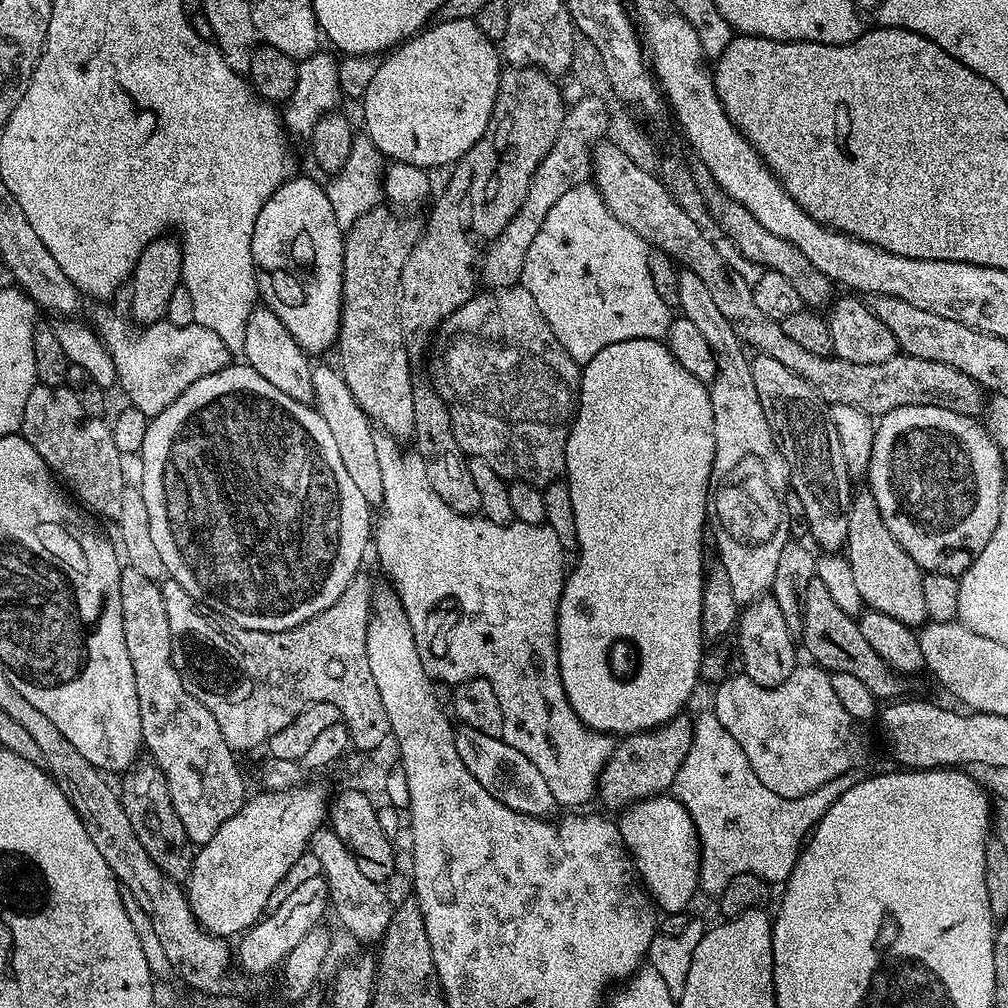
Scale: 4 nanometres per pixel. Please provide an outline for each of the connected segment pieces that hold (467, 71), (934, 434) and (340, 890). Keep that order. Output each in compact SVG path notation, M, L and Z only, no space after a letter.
M441 19L439 23L440 24L433 23L431 26L425 27L423 30L417 32L411 40L403 41L399 46L391 49L391 51L377 63L374 78L370 82L370 86L362 98L362 105L364 104L363 131L371 138L379 152L389 161L398 164L413 164L415 168L422 168L425 170L432 170L435 164L449 163L448 165L451 165L453 162L459 161L460 157L466 155L467 152L476 145L478 138L482 138L482 134L490 122L492 111L496 105L496 95L498 94L500 73L502 71L502 56L498 51L497 45L493 43L493 41L488 40L486 34L482 34L482 30L478 30L475 19Z
M902 406L895 408L886 413L885 416L879 417L876 424L876 437L872 447L872 457L868 463L866 480L869 480L870 490L878 502L878 510L894 538L914 558L914 562L925 573L937 572L947 576L959 577L982 554L986 542L990 542L990 534L994 534L994 526L998 526L1000 521L1000 503L1006 494L1004 488L1004 468L1006 462L1000 456L1000 448L992 439L992 433L979 419L964 416L954 408L939 408L938 406Z
M325 826L312 835L310 851L318 858L321 873L327 882L329 903L341 924L349 934L366 944L379 943L389 928L394 904L386 890L377 882L367 878L359 869L357 860L344 845L344 840L331 827Z

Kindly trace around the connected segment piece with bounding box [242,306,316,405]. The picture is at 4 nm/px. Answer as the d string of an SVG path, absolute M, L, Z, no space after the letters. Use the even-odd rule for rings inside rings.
M257 306L252 309L248 316L242 356L243 359L248 359L245 360L247 367L262 374L262 378L266 378L270 386L282 390L282 394L290 394L294 402L302 402L306 405L313 403L316 391L312 381L313 365L308 364L309 353L300 347L297 340L290 334L290 330L286 330L286 326L280 321L278 314L274 314L274 310L266 306Z

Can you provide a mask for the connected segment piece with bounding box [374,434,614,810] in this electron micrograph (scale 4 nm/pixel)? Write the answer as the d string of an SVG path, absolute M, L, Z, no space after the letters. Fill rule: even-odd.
M374 435L374 450L378 450L378 470L384 469L384 452L396 452L392 460L400 460L400 468L404 468L400 476L412 476L412 480L404 480L404 484L412 484L408 492L404 492L404 488L400 488L400 496L384 492L384 513L380 520L378 516L374 528L374 552L376 548L380 564L392 579L389 580L391 587L400 595L404 610L434 606L442 616L454 618L454 628L446 642L446 686L461 680L488 680L498 696L498 706L502 706L504 741L538 766L557 805L564 807L565 804L568 810L579 809L576 808L579 804L597 795L600 775L612 756L614 740L611 735L586 727L576 717L562 686L555 620L566 579L565 545L558 534L546 530L544 524L495 524L476 514L463 516L450 510L430 486L423 460L403 450L395 436Z

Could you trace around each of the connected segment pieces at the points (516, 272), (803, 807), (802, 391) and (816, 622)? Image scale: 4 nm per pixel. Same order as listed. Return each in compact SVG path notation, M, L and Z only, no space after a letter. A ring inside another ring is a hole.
M584 94L573 108L571 105L565 111L558 138L534 170L530 190L522 206L514 214L511 222L501 230L500 235L487 245L488 248L479 261L479 275L483 283L484 280L488 283L486 285L489 289L515 288L521 283L520 275L524 269L526 250L530 250L530 242L534 242L534 234L538 234L544 216L550 214L550 206L554 206L554 202L558 202L558 198L562 198L562 194L566 194L566 190L570 190L576 184L589 183L592 176L592 149L606 136L609 107L600 99L596 94Z
M708 710L708 764L692 764L692 800L688 800L688 805L684 807L696 826L696 833L700 835L699 891L719 894L726 890L726 882L730 882L730 878L743 872L758 874L772 886L776 886L779 880L780 883L787 881L801 854L802 845L809 839L816 823L861 778L861 773L853 770L818 786L818 790L805 796L782 798L782 794L774 794L774 790L758 782L758 774L754 774L742 746L738 746L722 722L718 722L715 711Z
M756 354L750 363L754 390L758 390L772 434L788 463L791 491L802 498L811 539L824 552L839 553L848 542L854 480L848 475L846 458L842 458L842 442L838 442L838 430L834 430L829 405L824 403L810 382L786 370L782 362Z
M812 580L810 586L806 586L804 595L804 623L802 625L802 648L813 656L811 658L817 665L827 669L829 673L841 672L842 674L852 674L859 681L864 682L877 698L883 696L899 697L901 677L888 667L888 663L881 658L862 638L862 630L859 623L853 617L838 607L838 602L830 598L830 590L826 590L826 582Z

